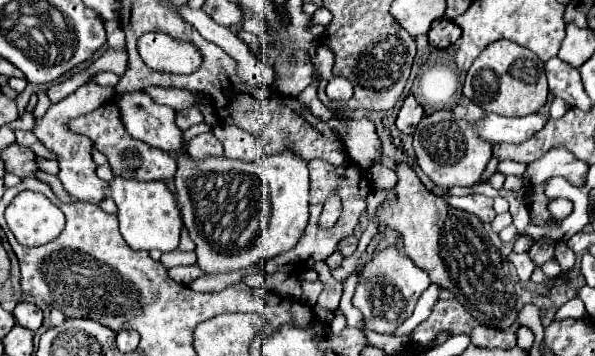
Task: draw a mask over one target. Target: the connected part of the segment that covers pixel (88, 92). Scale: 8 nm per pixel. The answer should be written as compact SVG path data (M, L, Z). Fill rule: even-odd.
M85 83L81 85L75 93L71 93L69 97L65 97L63 101L59 103L53 103L49 107L49 111L45 113L43 119L37 119L37 125L33 129L35 137L45 145L49 147L53 153L57 153L59 157L59 181L63 183L65 191L75 199L75 201L89 201L89 203L101 203L107 199L107 187L109 183L107 181L101 181L97 175L95 175L95 163L91 159L91 141L85 137L85 135L77 135L69 129L69 121L71 119L77 119L81 115L87 115L91 113L93 109L97 109L99 105L107 103L111 97L113 97L115 89L113 87L101 87L101 85L95 85L95 83Z

